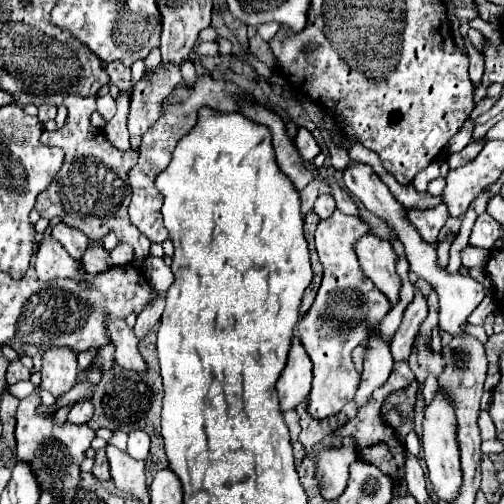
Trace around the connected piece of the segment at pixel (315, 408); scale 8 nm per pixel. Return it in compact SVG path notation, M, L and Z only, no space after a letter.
M340 210L330 218L320 220L316 228L316 250L324 266L324 278L312 310L298 324L298 338L314 364L308 408L312 418L334 416L346 402L354 400L356 386L360 386L360 374L354 370L350 354L358 344L368 340L372 328L392 308L388 298L362 274L354 254L354 242L368 232L368 226L358 216L346 216Z

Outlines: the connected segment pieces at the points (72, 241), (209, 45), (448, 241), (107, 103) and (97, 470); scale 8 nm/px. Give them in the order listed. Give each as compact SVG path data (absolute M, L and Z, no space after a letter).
M56 224L56 226L50 230L50 234L52 234L52 238L54 238L56 242L60 242L60 244L66 248L66 252L68 252L72 258L80 260L80 258L84 256L84 250L88 248L88 240L86 240L86 236L84 236L80 230L70 228L70 226L66 226L66 224Z
M198 42L194 48L194 54L200 56L218 56L218 44L216 42Z
M448 234L448 236L444 238L444 242L440 242L440 246L438 246L438 260L440 260L440 266L444 266L444 268L448 266L448 248L452 246L452 240L454 240L454 236Z
M108 94L108 96L100 96L98 100L98 114L108 122L108 120L112 120L112 116L116 114L116 102L114 102L114 98Z
M104 448L96 452L94 456L94 468L92 468L92 476L96 480L110 480L110 470L108 470L108 460L104 454Z

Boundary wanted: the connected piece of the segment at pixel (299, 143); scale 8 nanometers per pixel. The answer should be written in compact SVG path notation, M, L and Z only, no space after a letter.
M298 128L298 134L296 134L296 138L294 138L294 146L298 148L300 156L302 156L304 160L308 160L308 162L310 162L316 154L320 154L320 148L318 148L314 136L312 136L306 128Z

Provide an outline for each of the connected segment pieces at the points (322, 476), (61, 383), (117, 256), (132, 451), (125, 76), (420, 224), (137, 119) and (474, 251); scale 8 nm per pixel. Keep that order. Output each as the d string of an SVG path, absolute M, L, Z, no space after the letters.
M322 448L318 452L316 478L324 500L336 500L348 484L348 466L356 460L352 448Z
M52 346L52 350L44 350L42 354L42 384L54 398L62 396L76 384L78 368L76 368L76 352L60 346Z
M118 244L116 250L114 250L110 256L112 256L114 266L122 266L122 264L130 264L130 262L132 262L134 250L132 250L128 244Z
M136 430L128 434L127 453L135 460L146 461L150 452L150 437L142 431Z
M112 62L112 64L106 66L106 72L110 76L110 82L116 84L120 90L124 90L124 88L130 86L130 68L126 68L124 64Z
M438 206L436 210L410 210L408 218L420 230L422 238L426 238L428 242L436 242L440 228L448 220L448 210L446 206Z
M160 64L150 80L140 80L134 88L128 114L130 134L142 136L164 112L162 104L172 94L172 90L182 82L180 68Z
M466 246L462 250L462 266L484 268L489 259L489 250Z

